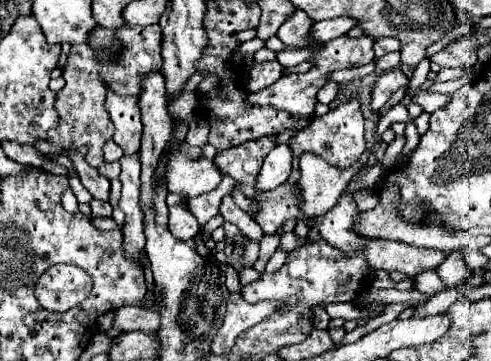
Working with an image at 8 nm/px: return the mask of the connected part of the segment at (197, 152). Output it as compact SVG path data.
M183 142L179 150L171 154L167 168L167 190L187 198L197 198L215 190L221 176L221 170L203 156L201 148L193 148Z

